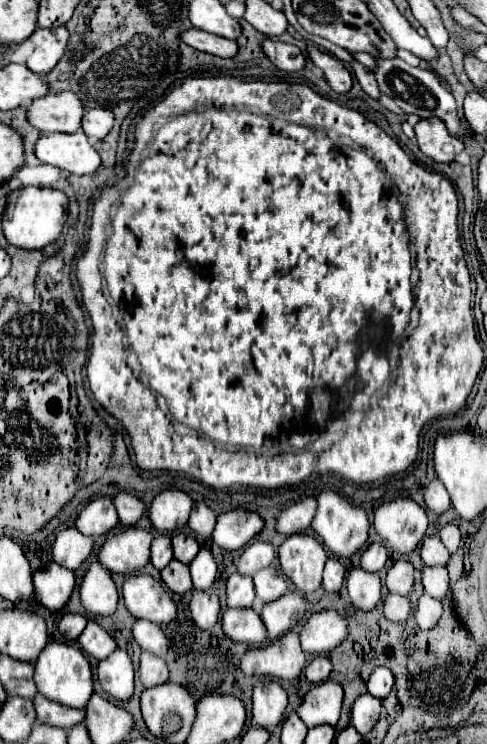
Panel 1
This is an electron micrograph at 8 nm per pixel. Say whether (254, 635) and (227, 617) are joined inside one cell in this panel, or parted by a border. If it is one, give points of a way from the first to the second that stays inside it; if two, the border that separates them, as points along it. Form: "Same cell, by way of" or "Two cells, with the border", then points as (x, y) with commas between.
Same cell, by way of (232, 633)

